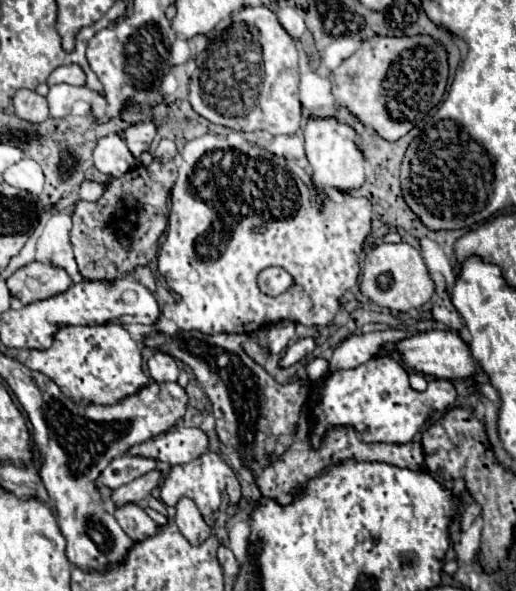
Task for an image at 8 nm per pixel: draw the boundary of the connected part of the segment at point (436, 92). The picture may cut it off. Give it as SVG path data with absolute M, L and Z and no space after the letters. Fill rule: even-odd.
M429 35L421 37L371 37L331 73L335 101L369 125L385 141L407 135L417 121L439 105L447 87L447 53ZM391 95L391 115L387 99Z

